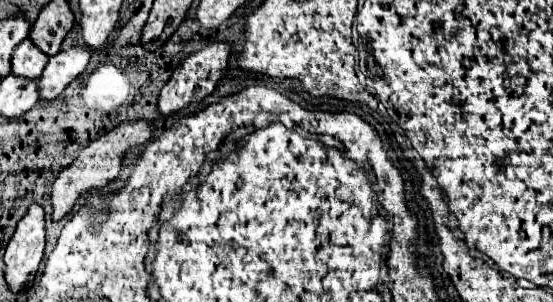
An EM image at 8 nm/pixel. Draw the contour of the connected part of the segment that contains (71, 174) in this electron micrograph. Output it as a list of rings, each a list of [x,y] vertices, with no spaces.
[[[140,120],[140,122],[126,122],[126,124],[120,124],[116,130],[100,136],[94,142],[90,142],[80,152],[80,156],[74,160],[74,164],[64,168],[56,176],[56,180],[54,180],[52,196],[50,196],[50,200],[52,200],[52,222],[58,222],[64,216],[68,216],[80,196],[86,196],[92,190],[104,188],[106,184],[116,180],[120,176],[120,168],[122,168],[124,156],[128,152],[134,152],[138,146],[144,146],[152,138],[152,132],[154,132],[154,124],[148,124],[144,120]]]

